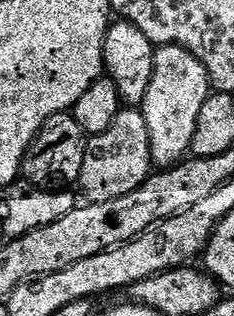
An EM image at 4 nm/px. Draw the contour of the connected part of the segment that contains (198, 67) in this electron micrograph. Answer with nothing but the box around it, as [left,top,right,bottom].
[141,46,212,168]

